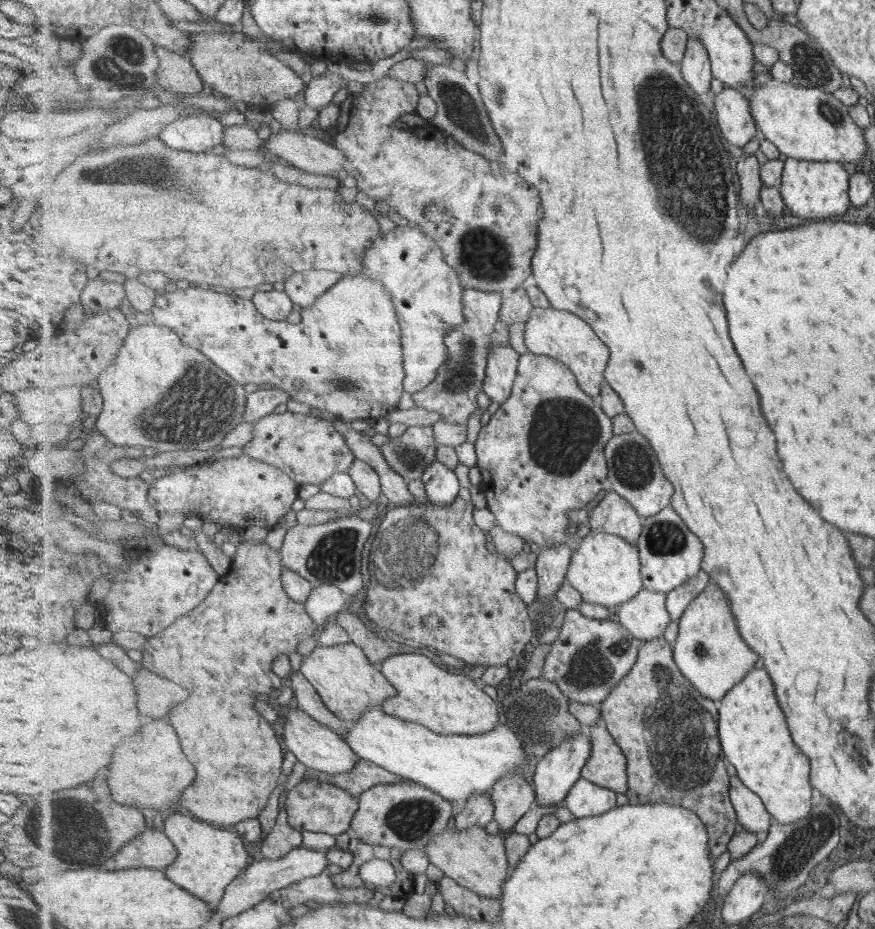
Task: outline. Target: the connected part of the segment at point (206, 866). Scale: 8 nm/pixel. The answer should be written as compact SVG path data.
M185 811L164 818L164 832L180 853L165 870L169 880L214 906L221 902L227 887L252 861L243 839L234 830L217 828Z

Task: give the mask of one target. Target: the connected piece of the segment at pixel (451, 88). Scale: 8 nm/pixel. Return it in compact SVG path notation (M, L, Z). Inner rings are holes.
M430 64L425 85L428 94L438 105L438 113L430 121L430 125L437 126L443 133L453 137L473 152L481 153L494 161L503 160L505 162L505 150L503 150L501 138L499 138L497 130L493 128L493 122L488 118L488 111L483 103L478 84L471 82L464 71L455 70L450 65L431 66Z

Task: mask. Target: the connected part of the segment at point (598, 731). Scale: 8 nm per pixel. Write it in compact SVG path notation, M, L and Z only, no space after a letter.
M602 720L591 727L593 738L593 754L583 769L582 778L613 789L615 792L627 794L629 791L628 760L607 724Z

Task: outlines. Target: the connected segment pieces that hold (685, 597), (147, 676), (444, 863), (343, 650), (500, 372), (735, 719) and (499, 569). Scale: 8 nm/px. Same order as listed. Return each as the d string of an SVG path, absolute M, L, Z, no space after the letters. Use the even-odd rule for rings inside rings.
M702 570L699 575L689 579L688 583L669 593L667 608L671 612L672 620L680 620L685 609L707 589L710 582L710 575Z
M141 668L134 676L133 682L137 684L141 712L147 712L153 716L165 716L169 708L173 708L175 704L183 702L189 696L189 692L183 686L175 682L167 682L146 668ZM163 680L165 680L165 686L163 686ZM167 684L173 684L173 690Z
M455 824L437 835L425 851L430 862L457 883L480 893L483 897L491 897L494 900L501 900L503 897L505 879L509 879L512 874L512 865L503 837L485 832L485 827L481 825L471 825L463 831Z
M351 642L330 647L315 647L313 653L303 658L299 671L316 688L333 714L353 724L359 721L365 712L381 708L385 700L397 695L397 688L381 670L373 668L363 650Z
M509 342L498 343L490 353L484 392L491 401L502 405L512 396L519 357L521 355L513 350Z
M753 669L737 684L737 688L729 691L729 696L723 700L721 706L721 746L725 748L725 758L737 768L739 778L763 800L774 821L781 825L791 825L792 822L809 816L813 808L813 785L809 778L811 764L809 756L805 756L791 738L787 718L777 702L773 684L767 669Z
M457 497L455 502L449 507L434 506L433 503L425 501L421 504L417 504L416 507L401 507L395 510L390 510L386 518L381 523L373 543L372 549L370 549L370 555L368 560L367 571L369 574L369 586L366 592L365 608L369 608L371 612L371 622L375 622L379 626L383 626L384 629L393 628L392 632L403 634L407 640L413 640L413 642L419 642L424 644L425 647L432 646L440 654L448 654L452 657L460 659L467 665L483 665L485 667L497 667L498 665L507 665L507 662L511 658L518 659L520 656L525 655L538 643L542 636L535 628L535 622L529 618L529 612L527 610L527 604L520 598L518 591L516 590L517 575L519 572L513 570L510 562L504 557L501 557L497 552L491 554L487 550L487 542L490 538L487 532L483 532L475 520L473 520L473 510L475 510L471 500L465 501L463 498ZM427 616L438 616L441 618L441 627L439 629L427 628L425 626L425 618Z

